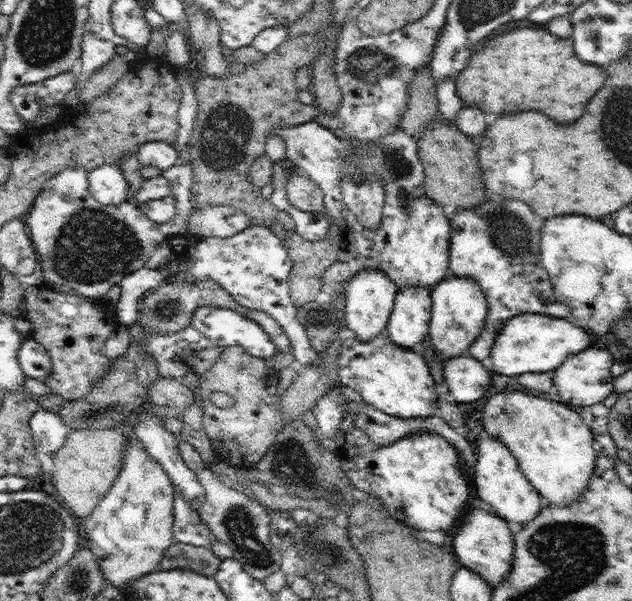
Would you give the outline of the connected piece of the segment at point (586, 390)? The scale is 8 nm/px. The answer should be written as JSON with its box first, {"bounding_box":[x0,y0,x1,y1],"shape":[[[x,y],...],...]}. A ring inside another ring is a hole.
{"bounding_box":[553,347,614,407],"shape":[[[589,347],[580,353],[576,353],[562,365],[554,370],[553,391],[557,392],[563,403],[590,407],[594,403],[600,403],[614,391],[614,376],[610,367],[614,362],[613,356],[608,350]]]}

